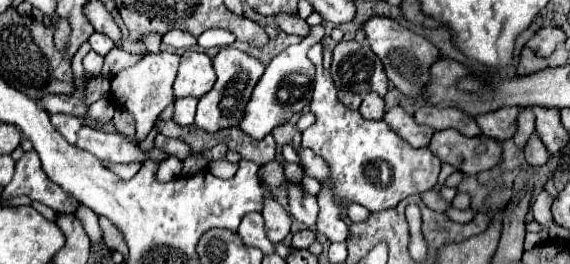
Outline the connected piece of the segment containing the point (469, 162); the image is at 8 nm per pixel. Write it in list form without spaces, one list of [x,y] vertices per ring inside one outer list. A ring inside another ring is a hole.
[[[452,128],[434,132],[428,148],[442,163],[452,164],[460,172],[472,176],[490,170],[502,162],[502,144],[498,140],[486,136],[468,138]],[[448,147],[450,153],[446,154]]]

